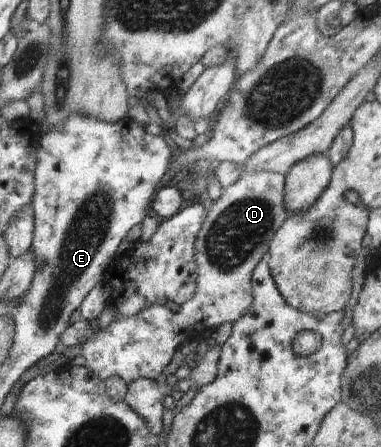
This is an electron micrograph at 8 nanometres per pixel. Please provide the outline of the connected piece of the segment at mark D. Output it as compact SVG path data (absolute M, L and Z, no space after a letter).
M259 171L243 174L228 186L206 214L194 244L198 266L195 296L184 302L179 312L173 312L165 305L151 305L134 317L121 317L112 321L107 329L100 328L93 339L81 346L81 354L87 360L85 367L103 381L110 376L121 377L127 384L138 378L156 381L183 341L193 337L200 338L206 331L214 330L223 323L233 324L247 314L253 302L252 274L257 263L267 257L269 243L275 231L279 230L289 216L284 203L284 178L279 173Z

